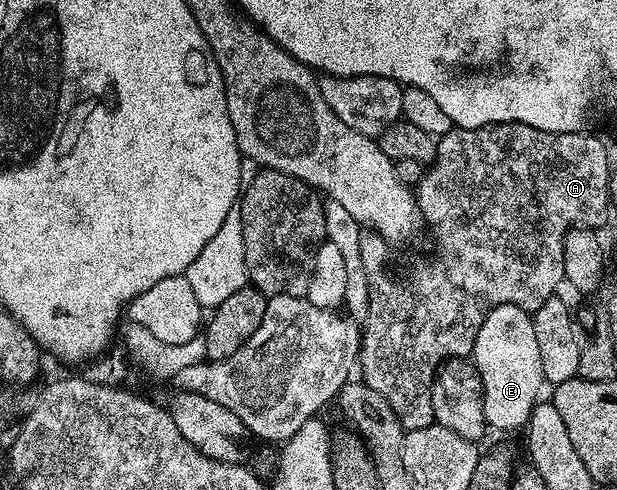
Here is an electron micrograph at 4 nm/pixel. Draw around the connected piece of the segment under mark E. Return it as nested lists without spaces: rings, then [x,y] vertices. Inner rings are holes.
[[[514,304],[494,306],[477,332],[472,360],[481,375],[487,426],[502,431],[523,428],[544,386],[543,363],[531,312]]]

